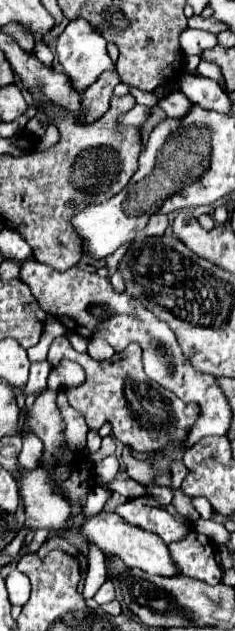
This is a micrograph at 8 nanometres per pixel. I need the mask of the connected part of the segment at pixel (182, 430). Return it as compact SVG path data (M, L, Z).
M56 338L48 352L48 362L52 366L60 364L62 358L78 362L86 370L86 384L68 394L70 406L86 416L90 428L100 428L106 420L112 424L112 436L116 436L132 450L154 454L168 444L182 444L186 440L188 428L200 414L198 404L186 404L170 390L150 382L142 370L142 350L138 344L130 344L124 352L114 354L110 360L92 360L88 354L76 352L68 338Z

